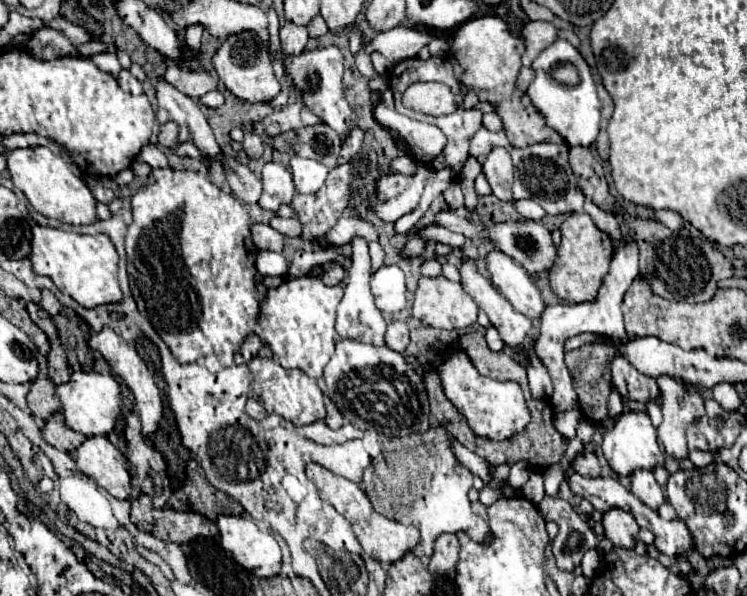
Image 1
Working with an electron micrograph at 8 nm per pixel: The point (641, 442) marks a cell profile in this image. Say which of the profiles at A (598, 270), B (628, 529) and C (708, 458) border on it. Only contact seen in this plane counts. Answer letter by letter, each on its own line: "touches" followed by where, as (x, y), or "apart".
A: apart
B: apart
C: apart

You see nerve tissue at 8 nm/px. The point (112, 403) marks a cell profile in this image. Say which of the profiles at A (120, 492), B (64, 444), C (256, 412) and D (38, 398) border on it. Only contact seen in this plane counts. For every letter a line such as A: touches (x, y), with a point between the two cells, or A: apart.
A: touches (96, 435)
B: touches (69, 427)
C: apart
D: touches (58, 398)

